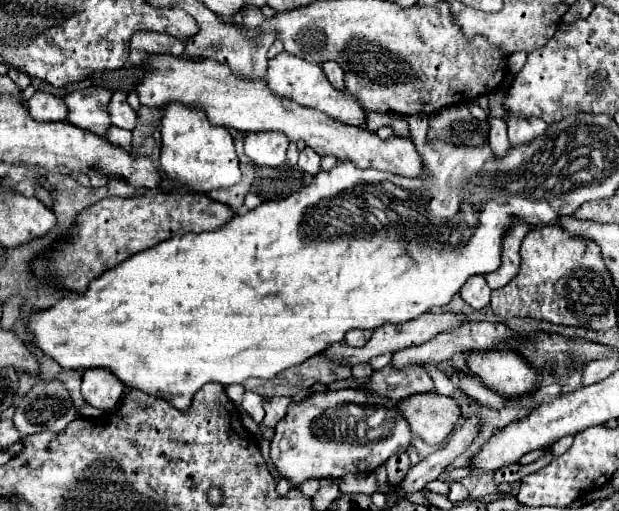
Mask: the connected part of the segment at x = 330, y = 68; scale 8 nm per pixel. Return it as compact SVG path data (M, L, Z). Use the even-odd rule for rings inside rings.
M326 61L326 63L322 63L320 67L322 67L322 71L326 73L328 81L330 81L336 89L340 89L340 91L346 89L346 87L344 87L344 71L340 69L340 65L336 65L334 61Z

